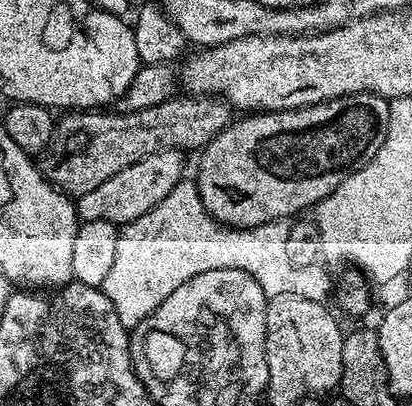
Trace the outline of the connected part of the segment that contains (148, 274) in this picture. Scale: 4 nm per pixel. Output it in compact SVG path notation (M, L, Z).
M183 178L175 189L147 213L130 224L121 225L116 242L116 259L108 269L101 290L112 302L120 322L133 330L148 318L188 278L207 270L244 270L260 282L260 290L268 298L299 296L308 302L326 302L332 296L332 280L322 262L308 266L292 264L287 255L287 239L291 225L284 220L268 222L255 228L228 228L214 220L204 206L193 179Z

